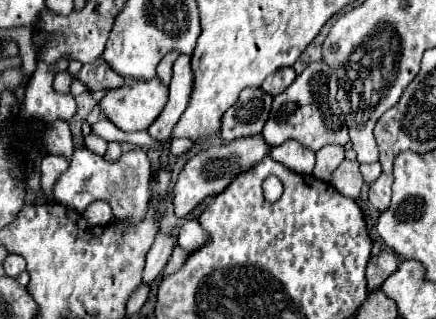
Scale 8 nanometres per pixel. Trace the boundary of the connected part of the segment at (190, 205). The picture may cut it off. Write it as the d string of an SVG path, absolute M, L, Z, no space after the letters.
M260 135L254 137L242 137L238 141L232 141L228 145L218 145L218 147L208 147L206 151L200 151L196 157L192 157L184 169L178 175L176 187L174 187L174 209L176 209L176 217L186 217L188 213L192 213L206 197L210 195L220 195L232 181L236 175L250 171L254 165L258 165L258 161L262 161L264 157L270 155L270 145L264 143L264 139Z

